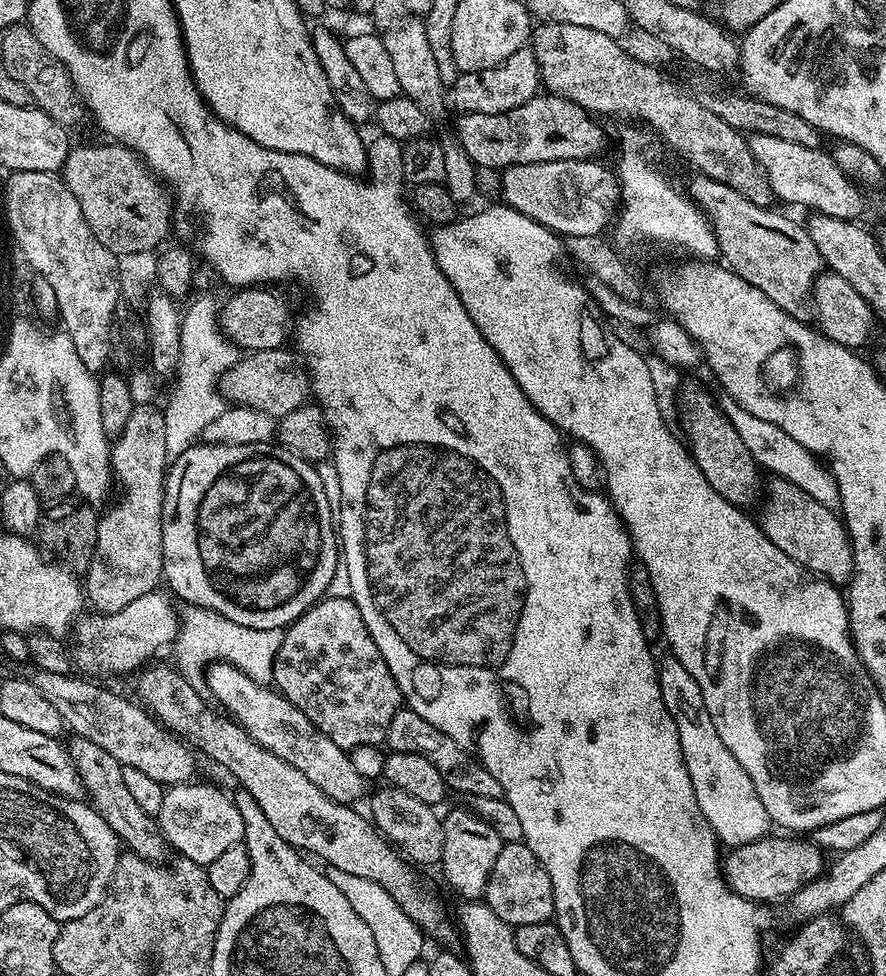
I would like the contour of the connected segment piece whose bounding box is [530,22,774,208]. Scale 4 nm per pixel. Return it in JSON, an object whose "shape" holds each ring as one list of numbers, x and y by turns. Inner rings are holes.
{"shape":[[544,22,530,37,530,47,538,58,540,67,540,83,551,95,562,96,565,100,574,102,585,112,600,118,629,116,632,120,645,120,658,135,665,136,669,144,696,167,695,171,699,175,709,176,714,178,714,182,722,182,738,190,742,198,750,198,750,202,758,206,773,207,772,184,761,170,760,163,754,158,745,133,722,122,718,114,710,114,710,110,702,106,699,98,695,95,692,97,686,89,679,88,674,81,663,76,654,65,635,60,630,53,624,52,620,44,623,43,618,42,617,37,602,34,602,30,590,30,587,26,577,24]]}

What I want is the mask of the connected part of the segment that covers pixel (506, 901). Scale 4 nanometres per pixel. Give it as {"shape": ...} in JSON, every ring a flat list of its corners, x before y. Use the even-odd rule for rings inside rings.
{"shape":[[524,842,505,843,498,858,494,858,494,870,490,870,490,878,486,882,486,890,482,900,483,903,490,906,490,910,494,910,494,914,498,914,498,918,502,918,502,922,512,925,515,929,534,923,546,923,551,921,556,914,554,910,554,886,550,886,550,874,546,874,542,862,534,854,534,850,530,850,527,843]]}

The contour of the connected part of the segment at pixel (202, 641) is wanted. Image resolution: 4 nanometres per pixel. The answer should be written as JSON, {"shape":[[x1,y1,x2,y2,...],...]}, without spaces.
{"shape":[[188,606,179,613,179,632,174,641,177,660,175,663,181,669,203,669,213,662,232,664,245,672,251,680,268,684,272,678,274,658,278,654,278,646,283,637,284,632,279,628,254,630,250,626,238,626,238,622,230,622,230,618,217,612]]}

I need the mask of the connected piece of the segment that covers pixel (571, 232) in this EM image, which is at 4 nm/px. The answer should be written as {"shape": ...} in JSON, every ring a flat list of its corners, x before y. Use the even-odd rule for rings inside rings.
{"shape":[[559,159,557,162,520,163,503,169,503,201,509,207,546,226,557,235,592,237,605,233,621,201,615,171,598,160]]}

